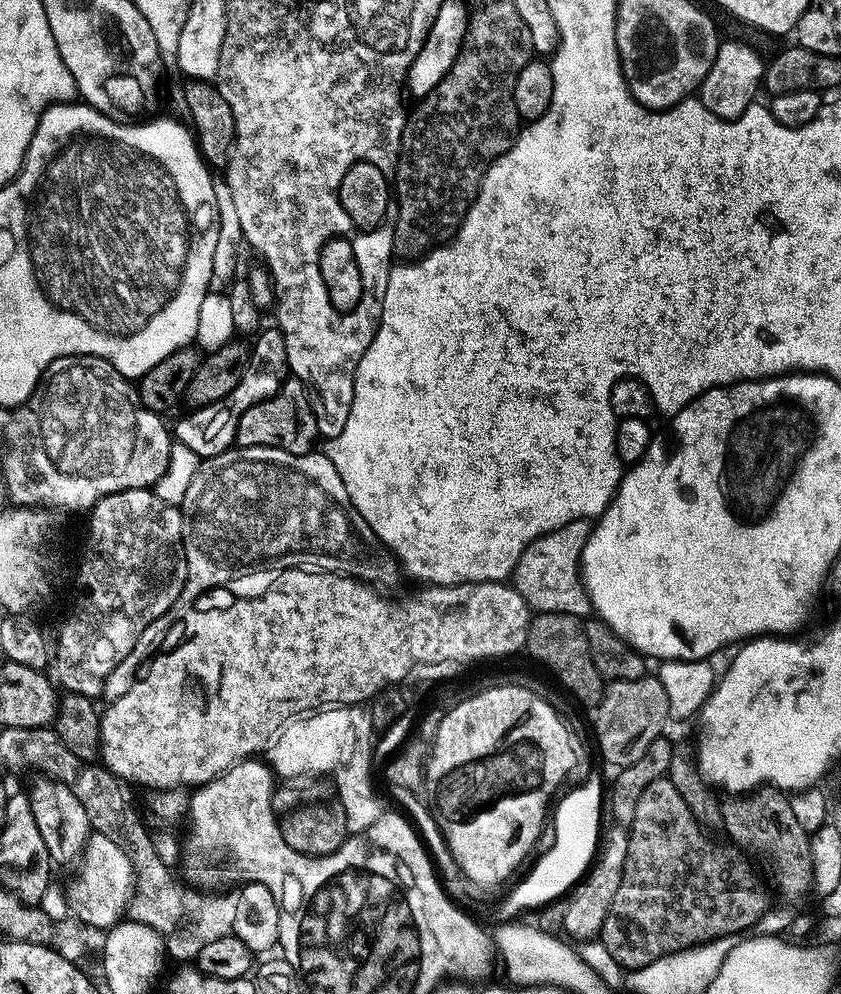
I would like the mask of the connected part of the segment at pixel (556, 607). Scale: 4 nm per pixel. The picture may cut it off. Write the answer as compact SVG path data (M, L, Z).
M575 520L545 536L539 536L522 554L516 563L514 587L527 602L533 613L561 612L577 618L584 618L592 612L592 600L584 591L580 571L580 559L593 525L586 520Z

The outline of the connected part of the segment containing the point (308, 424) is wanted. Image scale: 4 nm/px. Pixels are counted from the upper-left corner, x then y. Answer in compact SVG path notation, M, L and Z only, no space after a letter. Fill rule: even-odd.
M285 379L283 386L270 398L250 406L236 427L236 448L281 448L292 456L305 456L313 451L312 444L318 440L316 431L316 412L310 392L306 385L298 379ZM308 396L309 400L308 401Z

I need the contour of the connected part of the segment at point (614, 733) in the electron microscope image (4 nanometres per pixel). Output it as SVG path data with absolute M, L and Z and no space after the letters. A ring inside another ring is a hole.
M646 674L642 678L634 678L633 680L610 680L605 683L604 696L601 698L599 704L594 709L596 717L592 720L592 728L596 731L596 744L600 747L600 756L608 764L613 764L613 769L619 770L630 766L634 762L638 762L638 758L642 758L642 754L646 750L646 746L650 746L650 742L654 742L654 738L658 738L664 731L664 723L669 723L670 717L668 714L668 703L666 702L666 690L662 690L662 682L659 675Z

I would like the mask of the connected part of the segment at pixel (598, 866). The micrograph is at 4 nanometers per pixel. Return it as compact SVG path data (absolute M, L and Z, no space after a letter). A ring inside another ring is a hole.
M615 822L609 823L599 837L599 847L587 872L582 879L571 889L568 896L566 918L562 925L565 937L574 936L578 942L599 937L604 931L606 918L612 911L612 899L618 894L618 886L622 882L622 870L626 866L628 853L628 828Z

